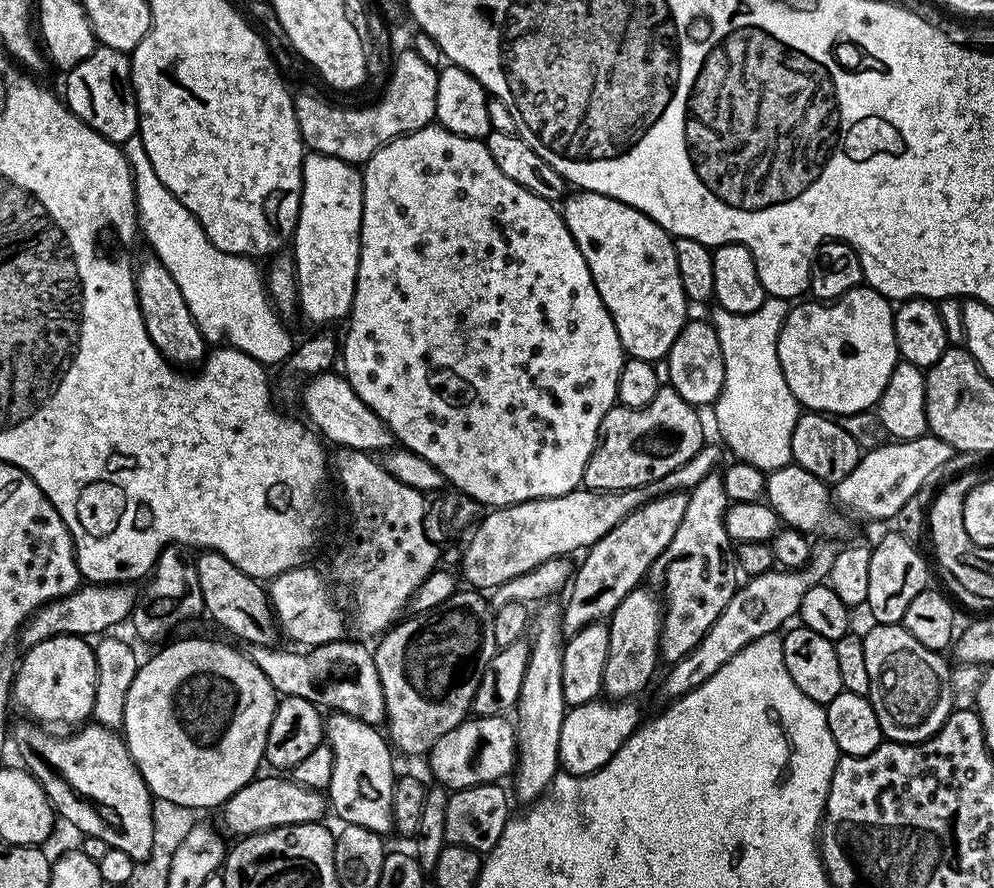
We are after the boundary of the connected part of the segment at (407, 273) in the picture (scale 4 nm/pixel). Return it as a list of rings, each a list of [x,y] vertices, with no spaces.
[[[439,126],[419,128],[417,132],[407,132],[405,136],[398,136],[388,144],[382,145],[368,160],[368,163],[363,165],[362,175],[364,178],[364,205],[362,206],[362,226],[360,227],[358,278],[356,279],[356,293],[354,294],[350,319],[347,321],[347,324],[349,323],[348,337],[342,340],[342,364],[344,360],[342,372],[350,382],[354,394],[358,394],[358,398],[362,398],[362,402],[366,402],[366,406],[370,406],[370,410],[374,410],[374,414],[391,430],[395,443],[399,447],[409,448],[414,454],[426,458],[426,462],[430,462],[430,466],[437,468],[455,491],[465,492],[482,506],[487,506],[489,509],[505,508],[511,504],[554,498],[567,492],[577,491],[584,478],[586,462],[590,462],[590,454],[596,445],[598,430],[602,426],[602,418],[606,418],[606,414],[617,403],[618,374],[622,374],[626,353],[624,347],[620,345],[618,330],[598,294],[598,286],[594,286],[590,266],[586,266],[586,258],[582,258],[582,250],[578,250],[578,242],[574,242],[561,209],[553,201],[518,186],[518,182],[513,182],[511,178],[506,178],[506,174],[502,174],[502,170],[498,170],[498,166],[494,166],[494,158],[490,158],[490,150],[484,140],[471,140]]]

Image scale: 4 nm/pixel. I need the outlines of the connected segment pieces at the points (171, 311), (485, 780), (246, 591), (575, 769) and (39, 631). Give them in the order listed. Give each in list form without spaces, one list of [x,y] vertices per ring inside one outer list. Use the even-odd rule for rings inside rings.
[[[149,258],[141,268],[139,265],[134,287],[146,334],[150,334],[150,342],[154,342],[164,359],[173,366],[199,365],[206,355],[206,341],[190,314],[190,306],[186,306],[184,292],[178,290],[178,282],[174,282],[170,270],[166,270],[160,260]]]
[[[507,715],[476,716],[460,724],[450,734],[438,738],[426,761],[432,767],[432,776],[437,785],[448,790],[469,788],[475,784],[494,784],[503,781],[503,776],[516,766],[516,730]]]
[[[201,551],[196,556],[198,586],[202,586],[204,612],[212,615],[212,620],[220,628],[225,628],[232,636],[244,640],[245,645],[262,644],[272,646],[277,643],[278,625],[268,602],[265,585],[247,576],[234,562],[230,562],[217,552]]]
[[[597,698],[569,707],[562,722],[562,738],[558,738],[560,768],[572,776],[589,776],[599,768],[606,767],[610,758],[618,754],[620,747],[642,723],[640,708],[636,703],[632,698],[615,702]]]
[[[85,583],[83,586],[71,592],[69,596],[62,597],[61,600],[51,600],[48,604],[43,604],[39,610],[33,612],[27,620],[24,621],[18,633],[18,644],[21,644],[21,649],[27,650],[33,648],[38,642],[43,640],[52,640],[55,636],[83,636],[85,638],[96,638],[101,634],[112,630],[115,624],[120,624],[129,619],[130,613],[137,607],[138,592],[135,587],[123,584],[93,584]]]

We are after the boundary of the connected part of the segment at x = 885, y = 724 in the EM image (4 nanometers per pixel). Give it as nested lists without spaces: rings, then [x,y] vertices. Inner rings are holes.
[[[903,623],[899,624],[877,624],[871,625],[869,632],[863,633],[864,649],[866,650],[866,670],[870,674],[870,690],[867,697],[869,702],[874,706],[874,714],[878,714],[878,722],[880,723],[880,731],[893,744],[921,744],[923,740],[928,740],[934,735],[938,729],[948,721],[948,715],[954,711],[952,702],[952,668],[943,659],[941,653],[930,650],[926,646],[922,646],[922,642],[918,642],[918,638],[914,638],[914,634],[910,634],[905,630]]]

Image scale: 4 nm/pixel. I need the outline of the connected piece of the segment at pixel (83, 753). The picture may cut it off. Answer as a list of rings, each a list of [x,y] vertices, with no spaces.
[[[88,722],[73,736],[51,736],[51,731],[35,723],[11,729],[14,748],[20,751],[23,767],[44,788],[59,819],[73,824],[84,836],[100,838],[137,862],[151,854],[154,822],[151,821],[153,795],[149,792],[124,737],[119,731]]]

